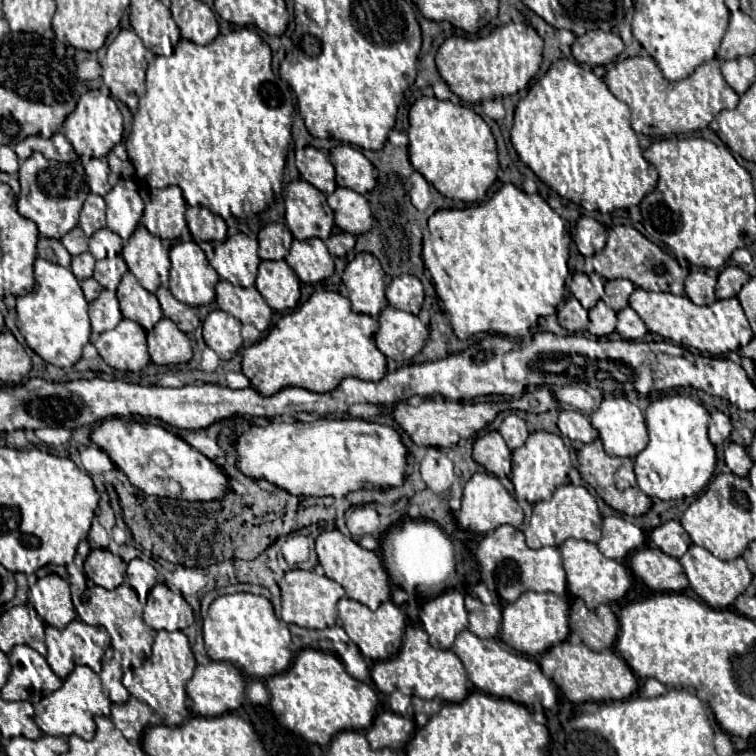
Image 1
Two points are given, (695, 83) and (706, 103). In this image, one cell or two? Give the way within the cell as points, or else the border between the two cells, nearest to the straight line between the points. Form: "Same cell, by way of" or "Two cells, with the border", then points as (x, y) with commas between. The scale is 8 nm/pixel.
Same cell, by way of (706, 93)

